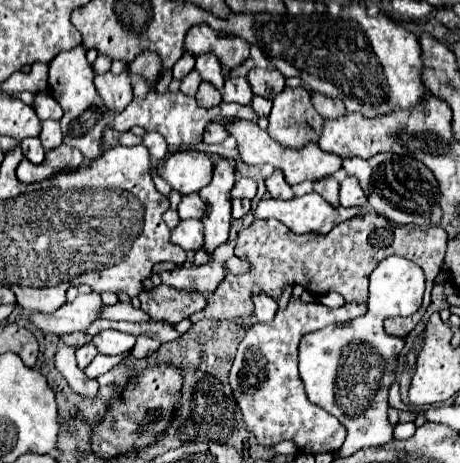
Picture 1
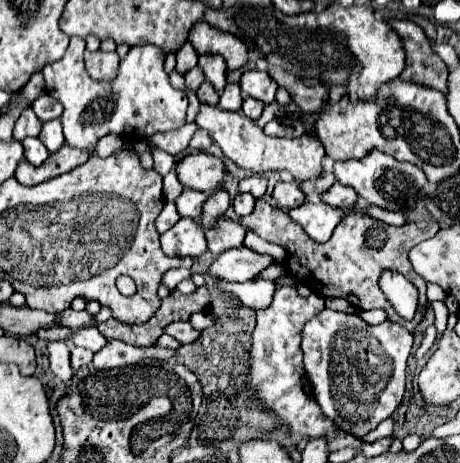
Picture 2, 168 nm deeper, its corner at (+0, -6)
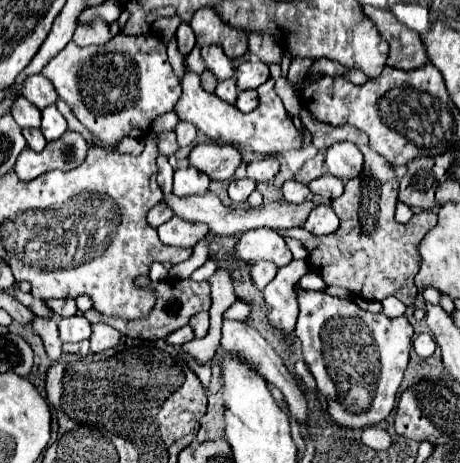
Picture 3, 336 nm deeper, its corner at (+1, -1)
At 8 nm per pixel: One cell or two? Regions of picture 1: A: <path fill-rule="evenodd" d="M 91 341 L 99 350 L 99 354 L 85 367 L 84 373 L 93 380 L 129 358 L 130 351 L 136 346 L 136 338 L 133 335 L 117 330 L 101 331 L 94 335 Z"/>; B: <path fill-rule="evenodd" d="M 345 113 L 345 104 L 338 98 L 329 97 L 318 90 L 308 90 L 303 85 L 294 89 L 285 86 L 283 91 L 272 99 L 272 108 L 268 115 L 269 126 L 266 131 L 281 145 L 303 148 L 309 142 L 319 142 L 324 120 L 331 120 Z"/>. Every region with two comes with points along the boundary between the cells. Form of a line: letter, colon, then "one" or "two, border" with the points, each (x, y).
A: two, border (129, 352), (114, 355), (99, 353)
B: two, border (310, 90), (310, 102), (314, 110), (324, 119)

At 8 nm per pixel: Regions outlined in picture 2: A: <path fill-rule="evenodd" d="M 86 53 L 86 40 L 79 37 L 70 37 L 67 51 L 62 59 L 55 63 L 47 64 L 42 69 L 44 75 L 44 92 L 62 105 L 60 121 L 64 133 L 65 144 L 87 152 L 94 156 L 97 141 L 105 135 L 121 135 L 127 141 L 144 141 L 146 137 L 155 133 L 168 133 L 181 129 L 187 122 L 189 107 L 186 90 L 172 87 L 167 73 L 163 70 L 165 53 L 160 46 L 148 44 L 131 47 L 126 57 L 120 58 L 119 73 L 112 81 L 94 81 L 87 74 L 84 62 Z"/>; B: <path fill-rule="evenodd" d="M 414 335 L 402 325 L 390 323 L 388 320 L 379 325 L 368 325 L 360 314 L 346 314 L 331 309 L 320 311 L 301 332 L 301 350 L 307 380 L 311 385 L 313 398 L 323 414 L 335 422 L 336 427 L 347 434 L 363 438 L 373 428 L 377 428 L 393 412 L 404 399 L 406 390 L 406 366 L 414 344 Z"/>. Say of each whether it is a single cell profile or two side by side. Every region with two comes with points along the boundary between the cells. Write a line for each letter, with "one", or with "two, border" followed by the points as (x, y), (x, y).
A: one
B: one

